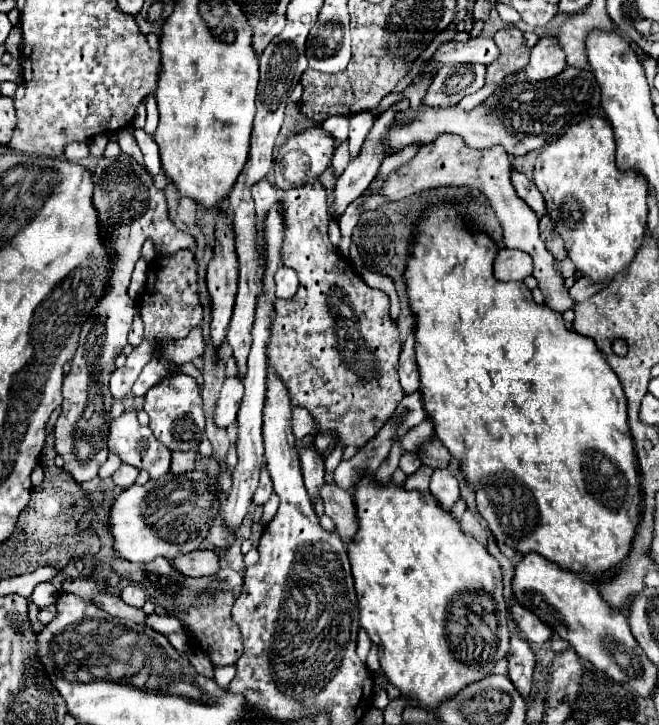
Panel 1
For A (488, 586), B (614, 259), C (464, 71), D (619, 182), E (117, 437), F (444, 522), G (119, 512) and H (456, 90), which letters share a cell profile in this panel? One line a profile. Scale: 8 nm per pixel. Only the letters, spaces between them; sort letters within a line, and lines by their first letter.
A F
B D
C H
E
G

